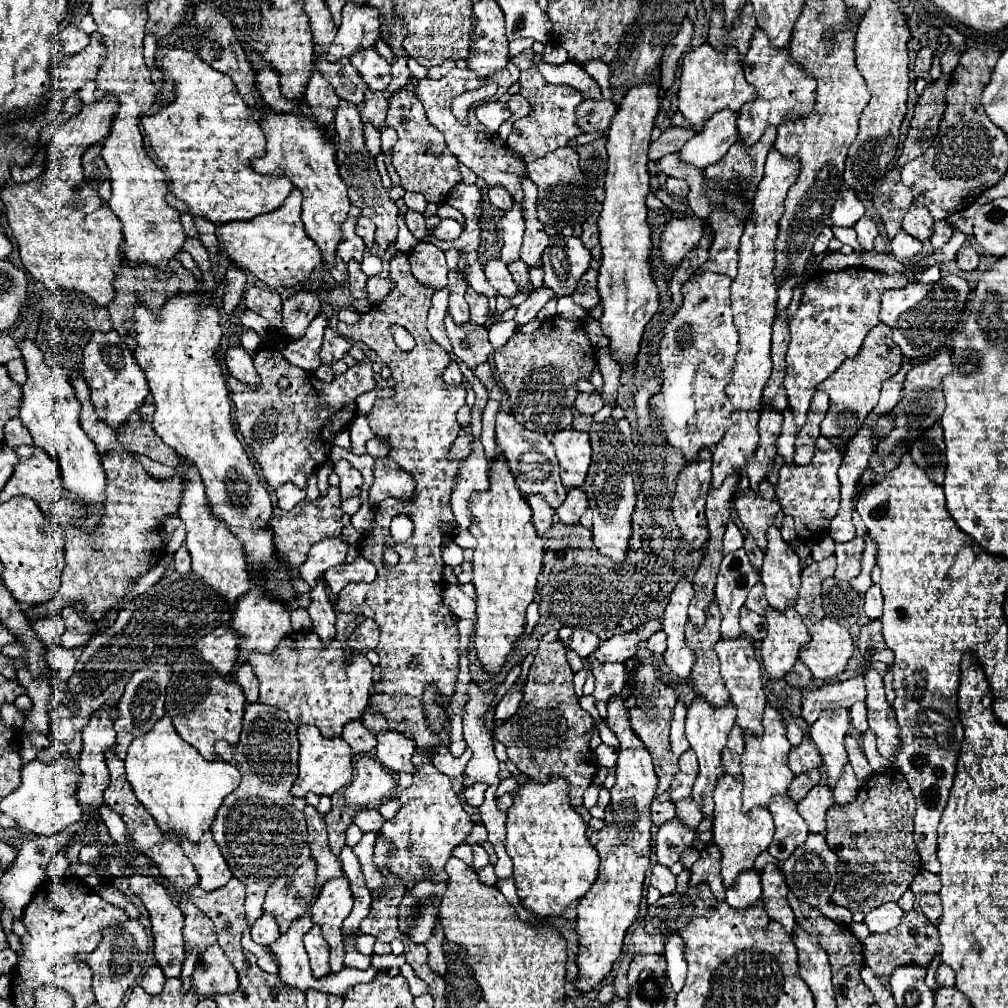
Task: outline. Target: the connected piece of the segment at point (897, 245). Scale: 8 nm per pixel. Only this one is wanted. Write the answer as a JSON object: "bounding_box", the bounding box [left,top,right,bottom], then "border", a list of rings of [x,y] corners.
{"bounding_box":[891,230,923,264],"border":[[[901,230],[893,240],[891,240],[891,252],[895,254],[895,258],[903,264],[911,262],[919,252],[923,250],[923,244],[919,240],[915,240],[911,234],[907,234],[905,230]]]}

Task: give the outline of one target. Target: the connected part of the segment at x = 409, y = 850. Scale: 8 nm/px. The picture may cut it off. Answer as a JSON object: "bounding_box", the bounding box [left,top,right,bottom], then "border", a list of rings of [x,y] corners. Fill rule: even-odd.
{"bounding_box":[379,762,473,890],"border":[[[431,762],[419,764],[413,774],[413,784],[399,794],[399,810],[393,820],[387,820],[379,836],[391,842],[391,858],[387,858],[389,872],[399,878],[405,890],[411,890],[421,880],[447,882],[445,864],[451,858],[455,846],[463,844],[473,828],[473,820],[463,810],[459,796],[453,792],[451,782],[445,774],[441,774]],[[425,864],[429,866],[429,872]]]}

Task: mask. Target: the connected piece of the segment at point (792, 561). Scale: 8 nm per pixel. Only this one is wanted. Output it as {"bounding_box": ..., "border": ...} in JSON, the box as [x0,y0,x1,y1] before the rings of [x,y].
{"bounding_box":[761,526,801,610],"border":[[[769,526],[767,530],[767,550],[763,556],[761,566],[761,582],[765,586],[765,598],[771,608],[785,610],[789,604],[795,604],[795,594],[799,590],[799,574],[801,574],[801,560],[793,552],[793,548],[781,538],[781,530],[777,526]]]}

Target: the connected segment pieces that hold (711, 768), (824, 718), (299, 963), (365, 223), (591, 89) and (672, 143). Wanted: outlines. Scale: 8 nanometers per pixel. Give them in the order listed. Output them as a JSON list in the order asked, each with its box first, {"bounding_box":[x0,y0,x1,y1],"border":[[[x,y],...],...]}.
[{"bounding_box":[685,696,737,816],"border":[[[695,696],[695,700],[687,708],[685,736],[687,736],[691,748],[697,752],[697,758],[699,758],[699,776],[693,784],[693,800],[703,810],[703,816],[713,814],[713,790],[715,790],[715,782],[717,782],[719,774],[723,774],[719,752],[727,744],[727,734],[729,734],[731,726],[735,724],[735,716],[737,716],[737,710],[735,710],[733,702],[727,702],[725,706],[715,706],[701,696]]]},{"bounding_box":[809,708,849,788],"border":[[[837,708],[837,710],[823,710],[819,720],[809,728],[811,738],[815,740],[823,764],[827,770],[827,782],[829,788],[833,788],[843,772],[843,766],[847,762],[847,750],[845,750],[845,734],[849,730],[849,710]]]},{"bounding_box":[269,904,325,992],"border":[[[311,904],[305,908],[305,914],[301,918],[297,918],[295,922],[291,922],[291,928],[287,930],[285,938],[279,938],[273,946],[269,946],[275,956],[279,958],[279,976],[283,978],[283,982],[291,988],[299,988],[299,990],[307,990],[307,988],[315,988],[325,992],[325,978],[315,978],[311,974],[309,968],[309,958],[303,946],[303,936],[311,930]]]},{"bounding_box":[357,218,375,248],"border":[[[359,218],[357,220],[357,236],[365,242],[367,248],[371,248],[375,242],[375,224],[369,218]]]},{"bounding_box":[539,62,601,100],"border":[[[539,62],[539,72],[543,74],[543,78],[547,78],[549,84],[571,86],[579,90],[585,98],[601,100],[601,88],[589,74],[585,74],[585,70],[581,70],[579,64],[565,62],[563,66],[551,66],[545,62]]]},{"bounding_box":[649,126,697,162],"border":[[[677,126],[667,128],[661,134],[661,138],[649,146],[649,160],[657,162],[667,154],[677,154],[685,146],[685,142],[695,134],[697,132],[693,128],[677,128]]]}]

